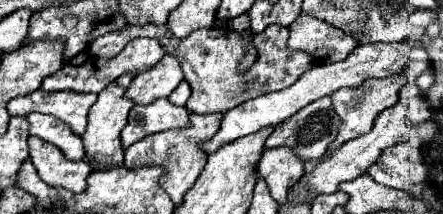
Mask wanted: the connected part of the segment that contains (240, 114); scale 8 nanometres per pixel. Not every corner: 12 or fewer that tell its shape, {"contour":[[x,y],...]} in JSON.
{"contour":[[410,39],[358,45],[294,85],[222,115],[200,149],[214,153],[308,103],[388,77],[426,53]]}

